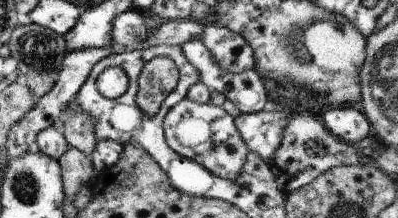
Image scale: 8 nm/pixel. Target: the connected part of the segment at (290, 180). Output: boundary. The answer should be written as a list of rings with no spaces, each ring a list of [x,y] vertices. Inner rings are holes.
[[[292,113],[288,117],[286,127],[282,129],[280,145],[276,147],[272,159],[266,163],[272,172],[274,183],[277,183],[280,193],[285,196],[304,187],[326,169],[342,165],[356,165],[360,161],[359,152],[348,142],[326,131],[323,122],[310,113]]]

